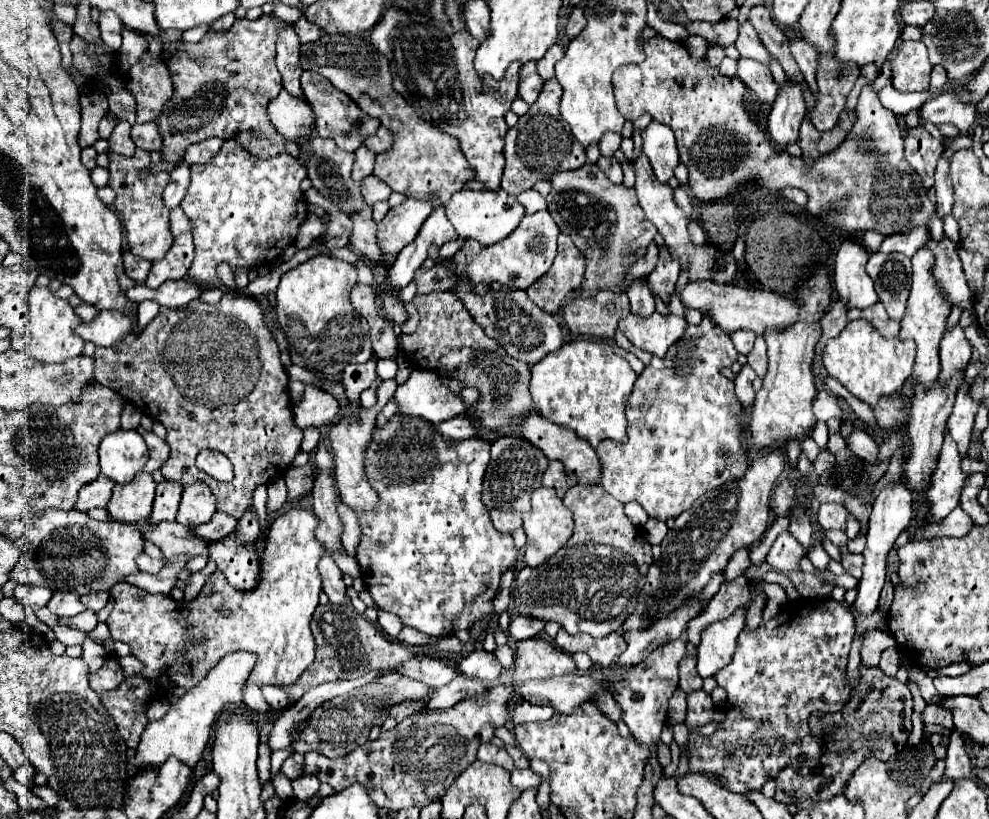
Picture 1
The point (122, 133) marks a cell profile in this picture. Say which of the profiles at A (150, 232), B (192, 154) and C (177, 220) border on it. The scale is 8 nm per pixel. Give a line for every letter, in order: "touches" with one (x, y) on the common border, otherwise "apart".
A: touches (122, 154)
B: apart
C: apart

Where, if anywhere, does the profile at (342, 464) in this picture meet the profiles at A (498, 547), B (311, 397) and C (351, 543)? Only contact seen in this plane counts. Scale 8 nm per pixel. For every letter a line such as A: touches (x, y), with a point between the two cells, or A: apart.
A: touches (368, 478)
B: touches (334, 422)
C: touches (347, 505)

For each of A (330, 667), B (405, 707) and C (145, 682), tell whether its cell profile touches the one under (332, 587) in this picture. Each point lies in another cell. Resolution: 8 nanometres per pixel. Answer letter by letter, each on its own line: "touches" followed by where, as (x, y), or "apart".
A: touches (339, 604)
B: apart
C: touches (320, 572)

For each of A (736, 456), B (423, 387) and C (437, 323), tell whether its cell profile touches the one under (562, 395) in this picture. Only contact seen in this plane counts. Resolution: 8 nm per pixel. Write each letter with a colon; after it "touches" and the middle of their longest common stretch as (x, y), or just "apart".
A: touches (625, 416)
B: apart
C: touches (531, 393)

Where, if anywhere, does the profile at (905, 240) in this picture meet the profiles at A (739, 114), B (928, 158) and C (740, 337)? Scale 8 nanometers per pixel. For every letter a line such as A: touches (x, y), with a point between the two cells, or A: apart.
A: touches (906, 231)
B: apart
C: apart

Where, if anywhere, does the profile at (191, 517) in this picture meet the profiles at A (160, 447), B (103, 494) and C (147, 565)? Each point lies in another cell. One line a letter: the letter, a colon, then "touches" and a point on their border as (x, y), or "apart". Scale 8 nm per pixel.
A: apart
B: apart
C: apart

